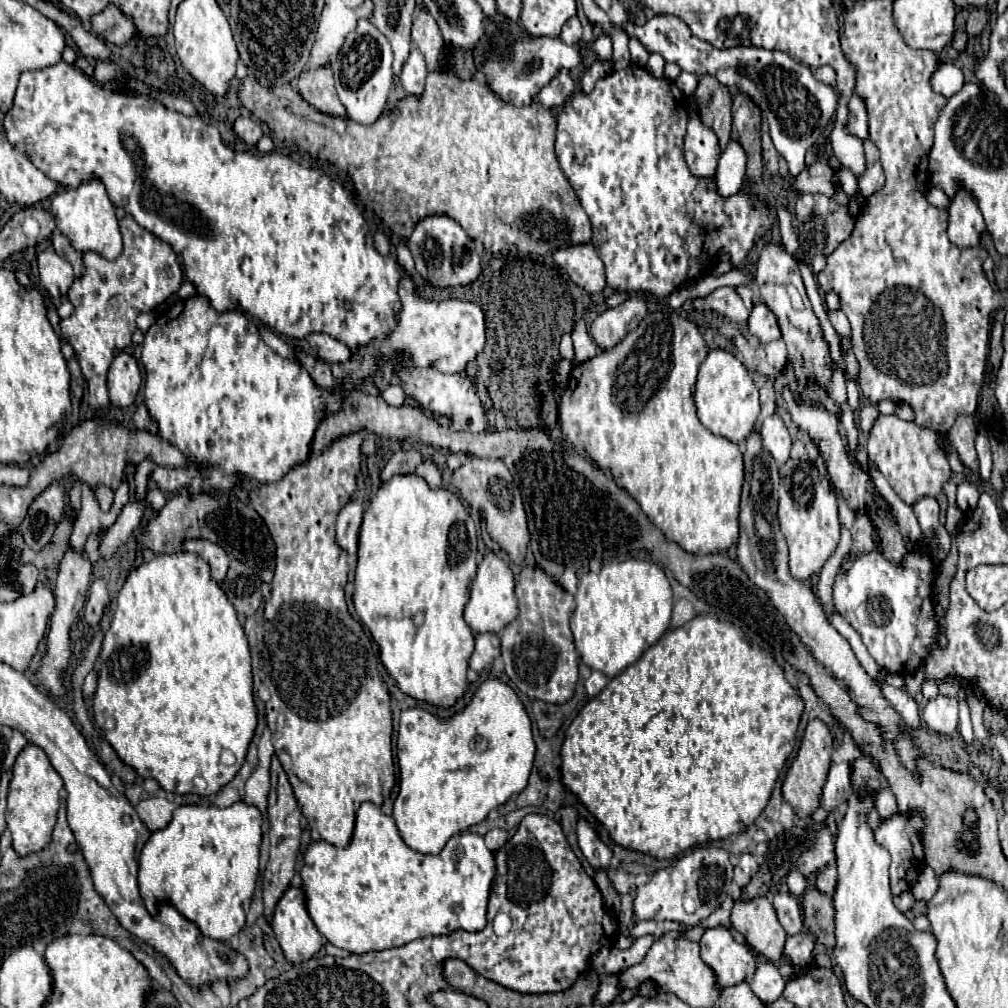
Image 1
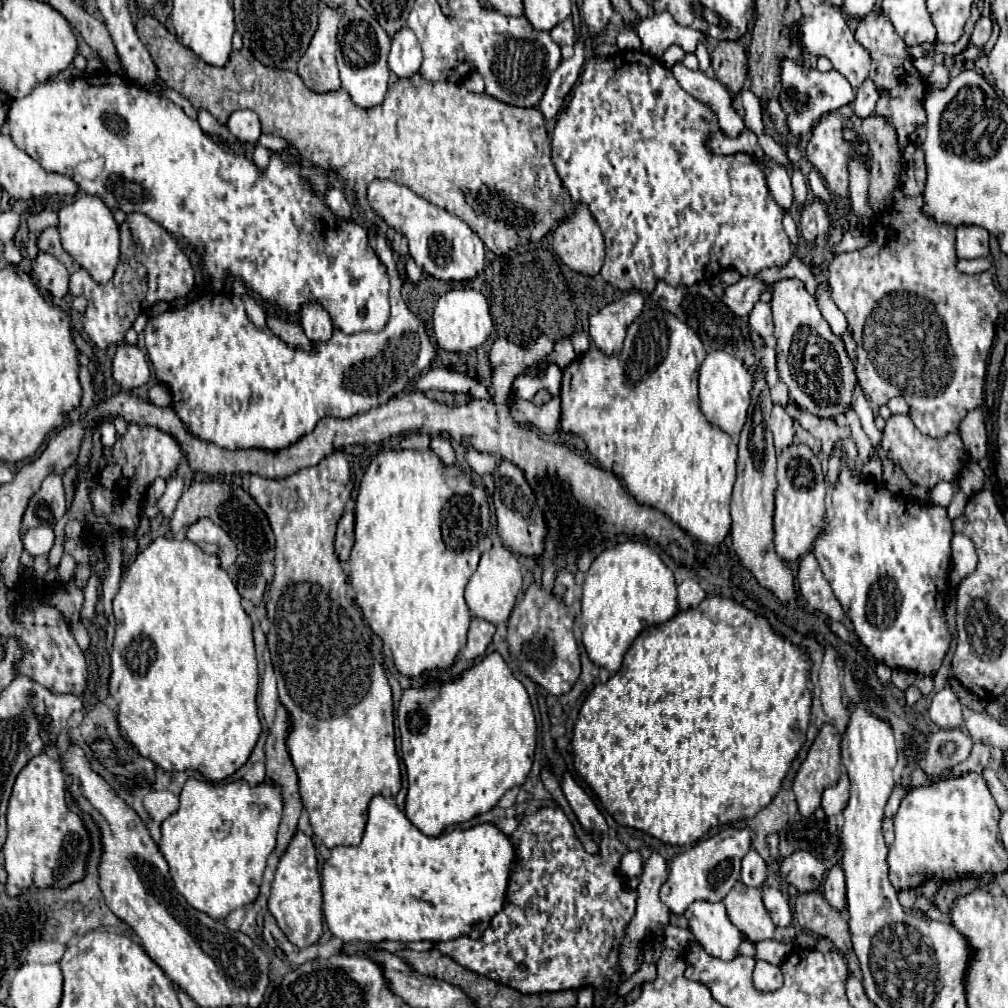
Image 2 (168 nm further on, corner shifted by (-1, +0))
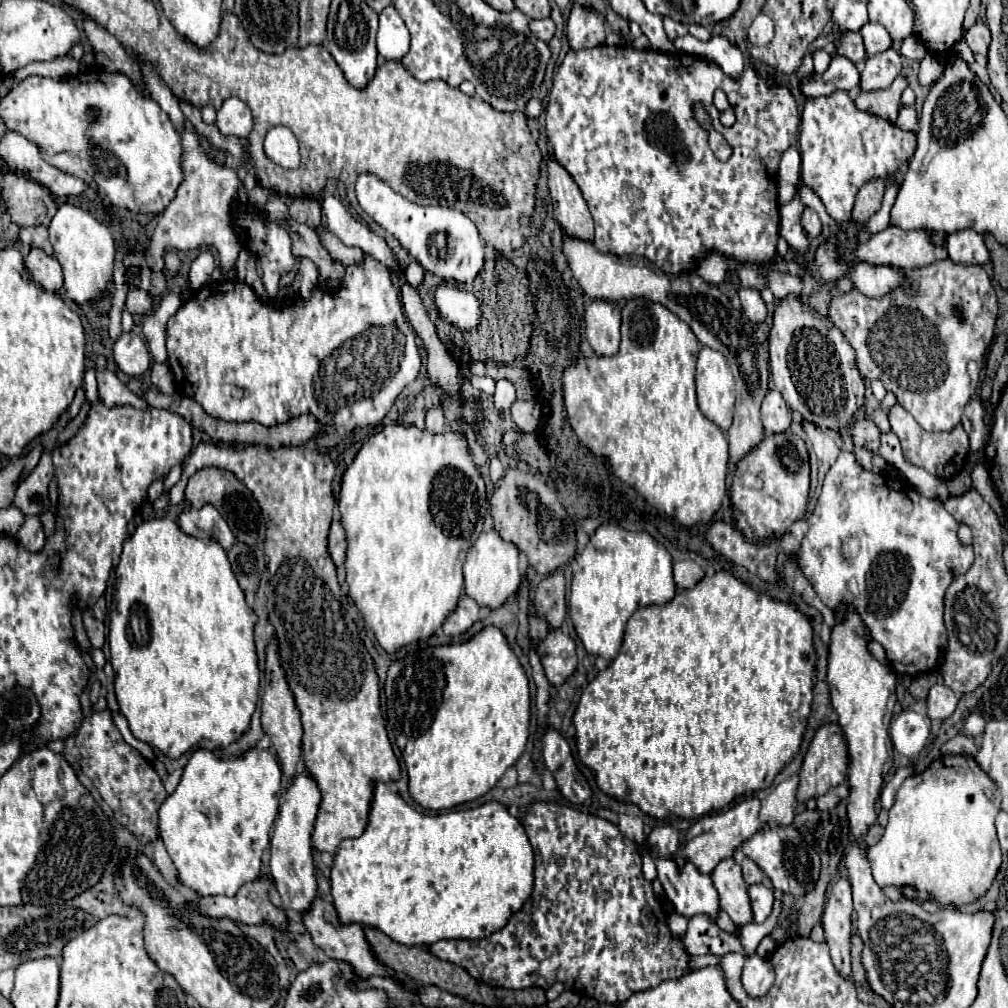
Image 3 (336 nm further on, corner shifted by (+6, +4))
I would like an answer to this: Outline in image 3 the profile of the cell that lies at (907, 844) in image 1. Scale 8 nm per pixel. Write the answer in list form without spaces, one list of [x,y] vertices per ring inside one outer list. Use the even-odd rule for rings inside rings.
[[[941,756],[937,758],[925,772],[917,774],[917,776],[911,776],[907,778],[899,792],[897,792],[897,798],[895,798],[895,804],[893,808],[889,810],[889,822],[885,826],[885,834],[883,838],[869,848],[867,856],[871,860],[871,868],[873,868],[873,878],[875,882],[885,888],[885,886],[897,886],[897,888],[903,888],[903,886],[913,886],[917,890],[925,890],[925,892],[933,892],[935,900],[943,906],[959,906],[959,904],[967,904],[967,902],[973,902],[975,898],[983,896],[989,886],[993,884],[993,878],[1001,866],[1001,848],[999,848],[999,840],[995,836],[995,816],[999,812],[999,804],[1001,804],[1001,796],[999,796],[999,788],[995,786],[995,782],[977,766],[977,762],[971,758],[971,756]],[[991,786],[995,790],[995,800],[991,800],[987,794],[985,794],[985,788]]]

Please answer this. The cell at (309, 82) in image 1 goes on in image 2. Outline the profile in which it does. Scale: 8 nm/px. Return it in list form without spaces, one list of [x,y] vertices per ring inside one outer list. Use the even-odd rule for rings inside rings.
[[[318,2],[318,6],[318,30],[310,42],[310,48],[298,62],[298,74],[308,88],[316,92],[330,92],[340,88],[340,76],[336,68],[336,36],[342,8],[330,8],[322,2]]]

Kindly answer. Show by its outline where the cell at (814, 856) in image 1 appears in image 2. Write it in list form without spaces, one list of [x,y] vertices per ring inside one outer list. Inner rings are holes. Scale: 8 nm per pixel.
[[[798,850],[778,864],[778,876],[798,892],[812,892],[822,886],[826,876],[824,864],[806,850]]]

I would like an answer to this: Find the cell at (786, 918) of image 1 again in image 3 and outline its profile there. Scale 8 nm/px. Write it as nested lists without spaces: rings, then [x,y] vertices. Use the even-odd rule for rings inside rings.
[[[753,884],[749,886],[749,898],[753,906],[753,922],[765,922],[773,908],[773,890],[763,884]]]

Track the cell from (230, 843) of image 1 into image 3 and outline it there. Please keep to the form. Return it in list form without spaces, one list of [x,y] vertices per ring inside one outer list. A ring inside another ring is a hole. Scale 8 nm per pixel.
[[[207,748],[195,750],[177,790],[159,808],[159,836],[179,872],[179,882],[199,896],[235,896],[243,884],[257,880],[263,852],[269,846],[269,832],[279,812],[279,798],[281,768],[269,750],[249,750],[235,760],[221,760]]]

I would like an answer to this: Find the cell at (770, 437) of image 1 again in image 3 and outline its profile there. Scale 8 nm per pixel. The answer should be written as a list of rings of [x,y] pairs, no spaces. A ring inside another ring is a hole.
[[[779,390],[767,392],[763,406],[761,406],[761,416],[763,416],[763,426],[767,434],[785,432],[791,426],[791,412]]]

